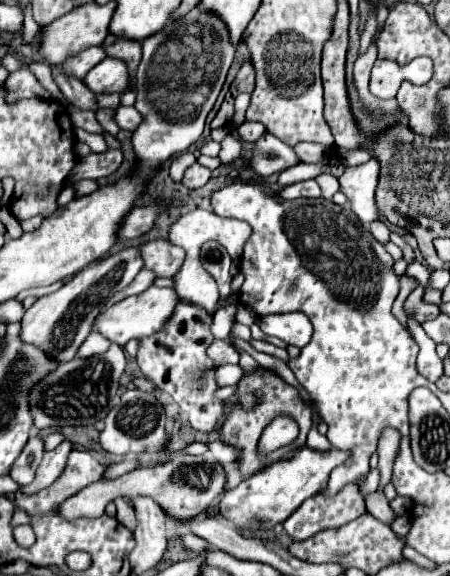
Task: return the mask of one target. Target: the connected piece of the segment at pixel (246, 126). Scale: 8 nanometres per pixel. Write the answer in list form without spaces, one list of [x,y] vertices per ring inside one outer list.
[[[244,121],[242,125],[238,125],[236,131],[238,131],[242,141],[256,141],[256,139],[260,139],[266,133],[266,127],[258,125],[258,123],[246,123]]]

